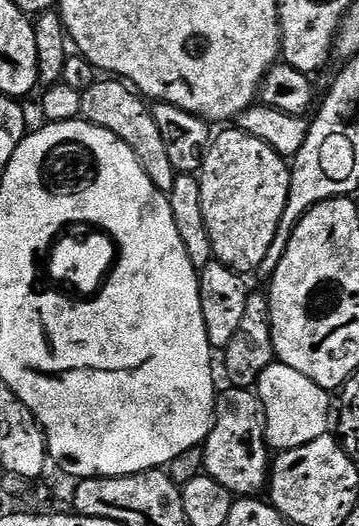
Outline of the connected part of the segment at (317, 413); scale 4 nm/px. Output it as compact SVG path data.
M276 363L263 372L257 386L257 396L267 420L267 444L272 450L296 449L313 439L328 436L327 424L333 421L333 397L313 379L301 375L293 367Z

